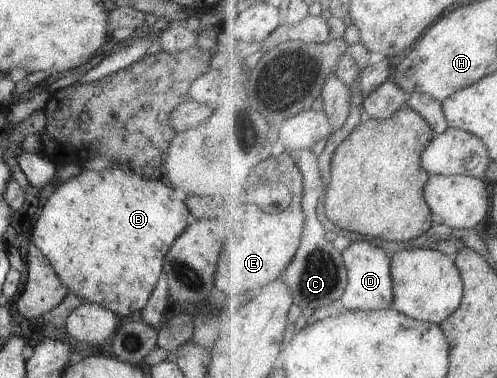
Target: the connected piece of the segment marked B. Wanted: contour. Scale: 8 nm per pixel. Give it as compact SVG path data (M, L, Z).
M99 165L83 170L79 176L63 180L47 198L33 228L32 243L49 260L55 274L69 292L81 296L84 302L99 304L114 312L120 321L141 313L161 272L163 261L179 235L195 221L182 192L164 179L147 180L133 173L131 167Z

